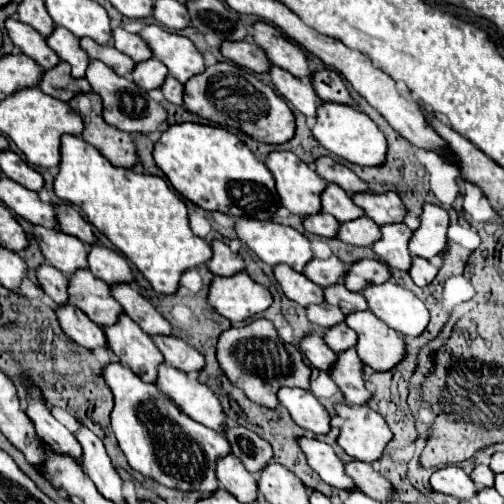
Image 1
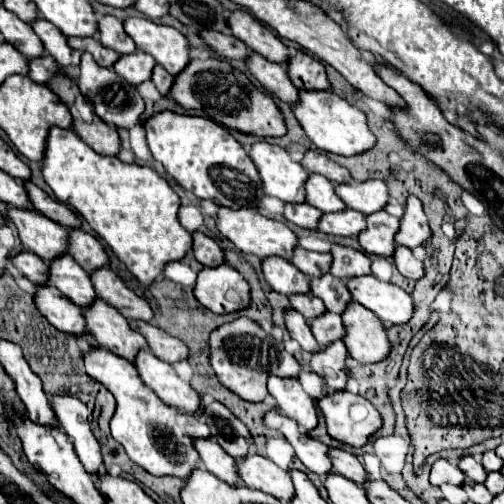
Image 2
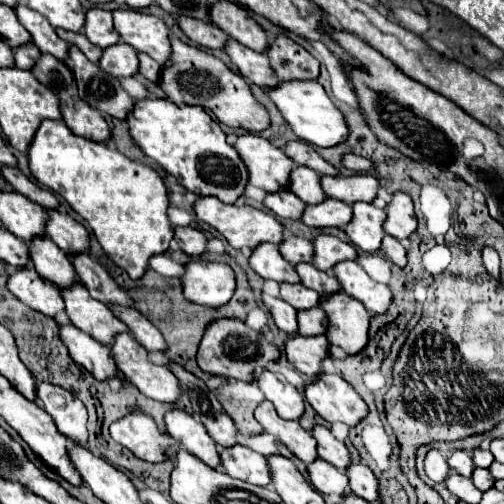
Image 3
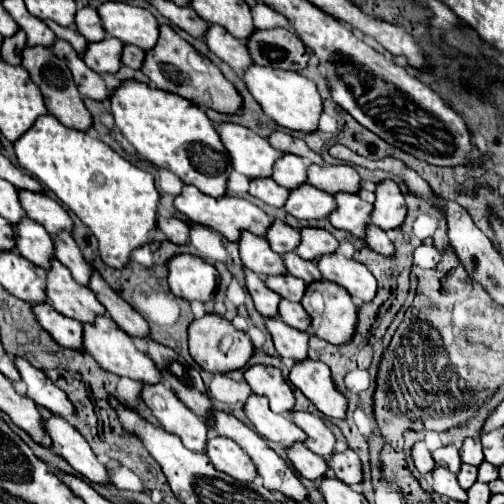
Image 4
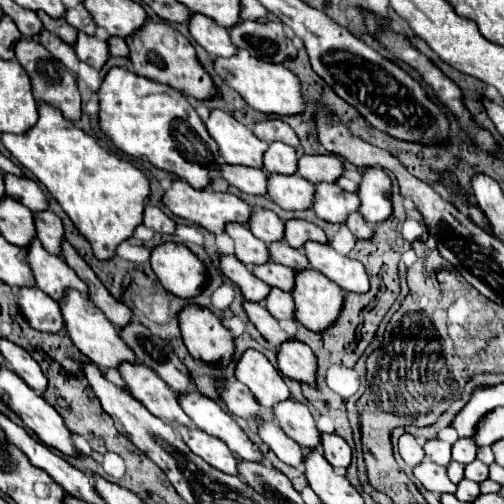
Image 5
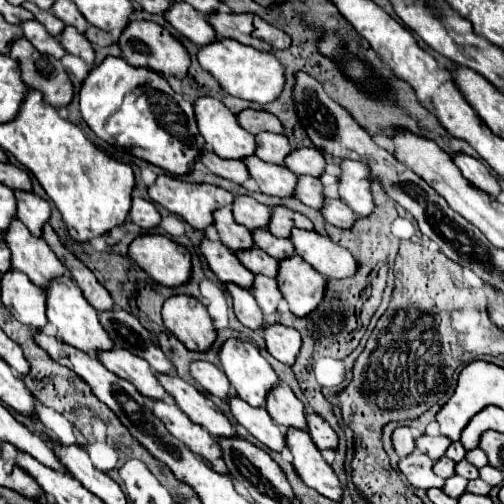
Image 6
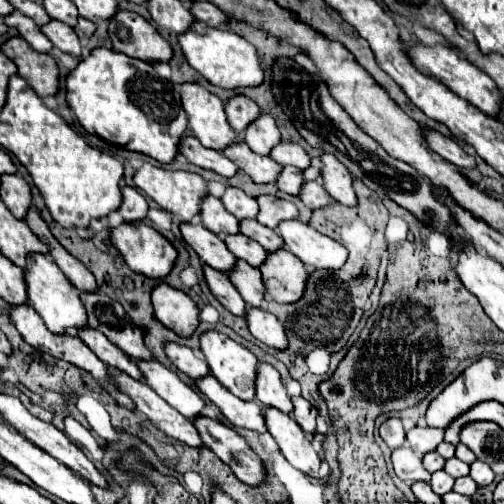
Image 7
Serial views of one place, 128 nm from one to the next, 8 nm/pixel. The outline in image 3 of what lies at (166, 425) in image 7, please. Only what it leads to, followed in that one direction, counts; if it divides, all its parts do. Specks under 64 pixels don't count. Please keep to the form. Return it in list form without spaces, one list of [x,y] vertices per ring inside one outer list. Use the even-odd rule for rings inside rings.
[[[232,446],[232,448],[224,448],[222,450],[222,468],[228,476],[256,484],[256,486],[270,486],[270,468],[268,468],[268,460],[246,448],[246,446]]]

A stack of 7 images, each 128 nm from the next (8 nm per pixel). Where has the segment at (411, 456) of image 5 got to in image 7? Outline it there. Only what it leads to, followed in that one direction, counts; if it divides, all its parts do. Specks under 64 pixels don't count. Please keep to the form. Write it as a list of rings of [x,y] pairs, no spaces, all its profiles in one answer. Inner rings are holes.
[[[390,418],[386,420],[382,426],[380,426],[380,436],[382,440],[394,450],[394,448],[400,448],[406,440],[406,434],[404,434],[404,428],[402,428],[402,422],[398,418]]]

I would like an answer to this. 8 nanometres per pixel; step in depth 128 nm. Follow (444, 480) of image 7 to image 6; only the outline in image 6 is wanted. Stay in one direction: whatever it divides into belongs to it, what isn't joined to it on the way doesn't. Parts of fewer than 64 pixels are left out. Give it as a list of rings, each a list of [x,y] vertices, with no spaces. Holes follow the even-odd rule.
[[[452,476],[446,480],[446,486],[442,490],[452,498],[460,498],[466,492],[466,486],[468,486],[468,480],[464,480],[462,476]]]

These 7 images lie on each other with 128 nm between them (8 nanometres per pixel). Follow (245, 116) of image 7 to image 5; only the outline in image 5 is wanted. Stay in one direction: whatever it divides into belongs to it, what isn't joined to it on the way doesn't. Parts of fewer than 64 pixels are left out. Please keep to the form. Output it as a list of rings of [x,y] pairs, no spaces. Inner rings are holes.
[[[266,120],[266,122],[258,122],[252,126],[252,132],[264,140],[264,142],[284,142],[292,148],[300,148],[300,142],[298,142],[298,136],[294,134],[294,130],[284,124],[282,120]]]

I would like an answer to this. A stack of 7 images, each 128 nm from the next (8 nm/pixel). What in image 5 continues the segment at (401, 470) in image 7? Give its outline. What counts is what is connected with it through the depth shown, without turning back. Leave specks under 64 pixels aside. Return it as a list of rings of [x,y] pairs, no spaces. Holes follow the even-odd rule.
[[[424,460],[422,464],[418,464],[414,468],[414,476],[430,492],[440,492],[440,494],[454,494],[456,492],[454,482],[450,482],[450,478],[446,474],[446,468],[438,466],[430,460]]]

